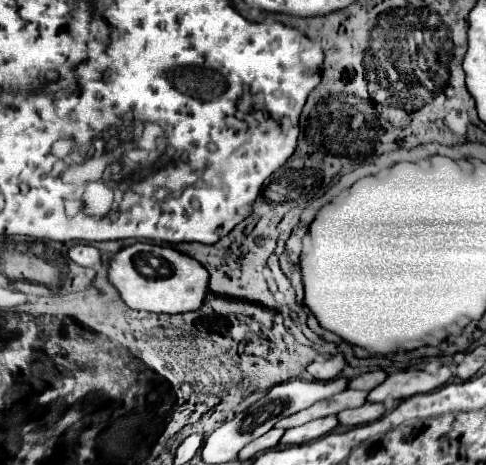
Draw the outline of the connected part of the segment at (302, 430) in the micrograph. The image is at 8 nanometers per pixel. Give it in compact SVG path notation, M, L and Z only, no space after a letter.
M337 416L319 418L319 420L313 420L313 422L307 422L303 426L287 430L285 436L281 438L281 442L283 444L303 444L303 442L309 442L309 440L317 440L317 438L333 432L337 428L337 424L339 424Z

